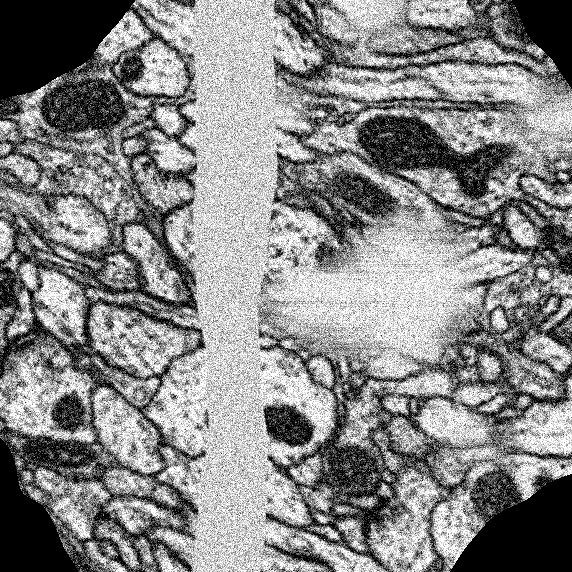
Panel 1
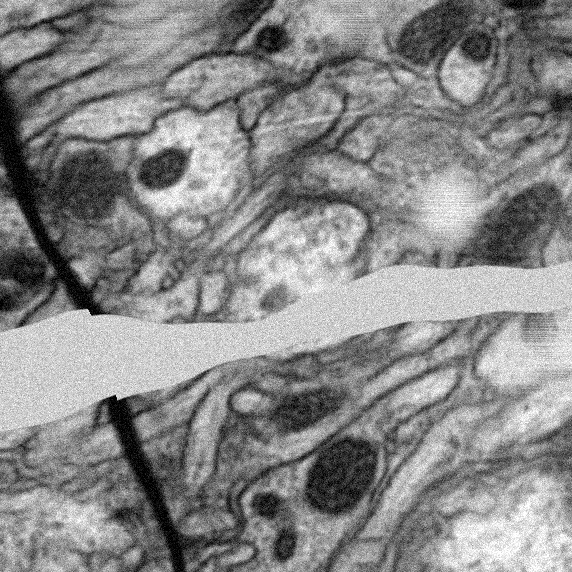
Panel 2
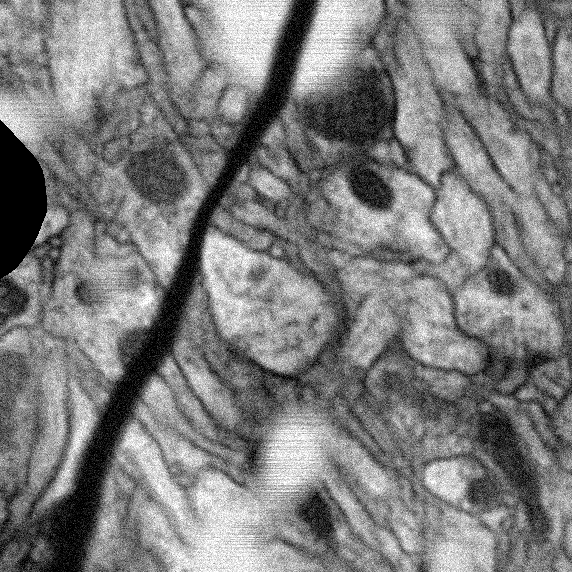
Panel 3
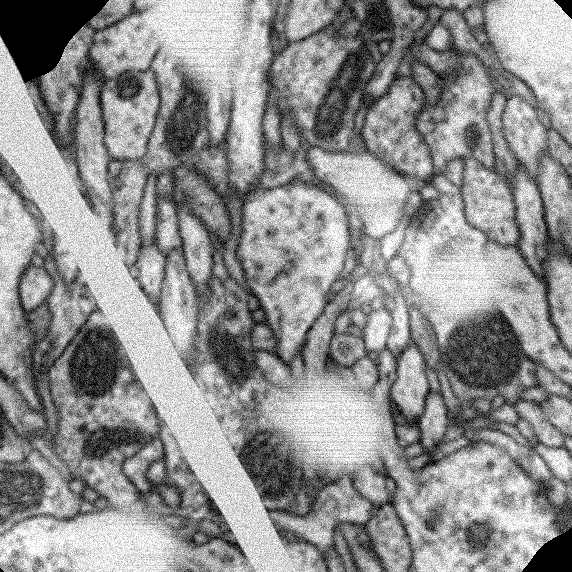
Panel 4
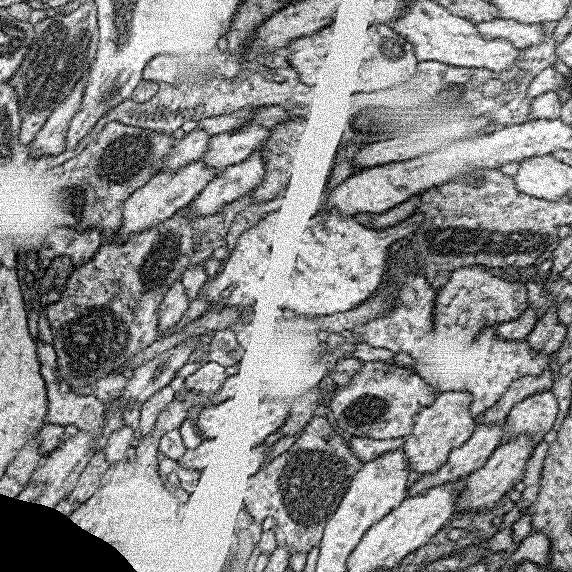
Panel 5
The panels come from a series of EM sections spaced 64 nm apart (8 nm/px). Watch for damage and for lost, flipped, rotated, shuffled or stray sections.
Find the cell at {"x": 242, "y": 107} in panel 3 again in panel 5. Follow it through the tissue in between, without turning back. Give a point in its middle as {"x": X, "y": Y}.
{"x": 116, "y": 447}

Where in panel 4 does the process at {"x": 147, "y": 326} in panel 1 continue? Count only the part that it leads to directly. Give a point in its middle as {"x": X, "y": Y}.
{"x": 391, "y": 136}

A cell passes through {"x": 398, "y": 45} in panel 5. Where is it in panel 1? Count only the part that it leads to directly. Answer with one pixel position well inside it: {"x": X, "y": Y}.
{"x": 155, "y": 67}

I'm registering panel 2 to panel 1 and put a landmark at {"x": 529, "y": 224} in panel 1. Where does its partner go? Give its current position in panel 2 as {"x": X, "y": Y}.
{"x": 211, "y": 527}

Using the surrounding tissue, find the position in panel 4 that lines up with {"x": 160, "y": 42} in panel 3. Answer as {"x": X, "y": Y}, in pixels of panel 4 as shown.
{"x": 349, "y": 567}

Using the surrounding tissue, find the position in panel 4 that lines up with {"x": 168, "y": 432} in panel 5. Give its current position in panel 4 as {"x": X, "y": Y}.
{"x": 395, "y": 434}

